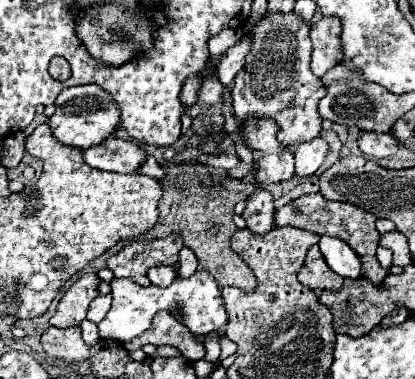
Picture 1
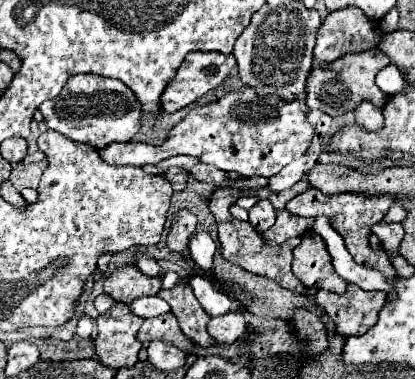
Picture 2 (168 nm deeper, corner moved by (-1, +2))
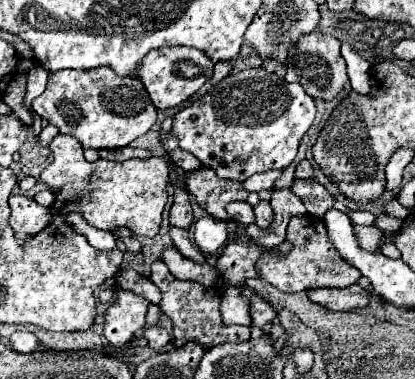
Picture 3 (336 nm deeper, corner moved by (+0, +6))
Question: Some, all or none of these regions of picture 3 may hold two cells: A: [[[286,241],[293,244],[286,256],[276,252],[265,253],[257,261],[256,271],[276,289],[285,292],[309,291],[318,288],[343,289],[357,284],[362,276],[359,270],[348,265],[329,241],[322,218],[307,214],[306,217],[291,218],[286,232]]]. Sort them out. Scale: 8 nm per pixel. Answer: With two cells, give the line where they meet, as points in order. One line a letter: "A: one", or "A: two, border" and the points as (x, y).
A: one

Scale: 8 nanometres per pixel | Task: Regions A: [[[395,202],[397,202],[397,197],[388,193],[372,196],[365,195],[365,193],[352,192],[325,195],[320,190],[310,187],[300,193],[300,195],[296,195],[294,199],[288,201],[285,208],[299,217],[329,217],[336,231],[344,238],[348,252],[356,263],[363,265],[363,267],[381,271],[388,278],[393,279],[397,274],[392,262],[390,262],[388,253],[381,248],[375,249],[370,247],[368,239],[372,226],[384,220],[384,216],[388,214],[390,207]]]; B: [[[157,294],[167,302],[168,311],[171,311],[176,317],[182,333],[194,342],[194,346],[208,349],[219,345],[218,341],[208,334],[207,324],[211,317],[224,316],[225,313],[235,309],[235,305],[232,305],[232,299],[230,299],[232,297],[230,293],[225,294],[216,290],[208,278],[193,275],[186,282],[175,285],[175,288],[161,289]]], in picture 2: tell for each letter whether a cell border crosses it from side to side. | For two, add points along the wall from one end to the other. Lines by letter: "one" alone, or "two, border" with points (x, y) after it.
A: one
B: two, border (184, 282), (192, 289), (197, 301), (209, 318)

